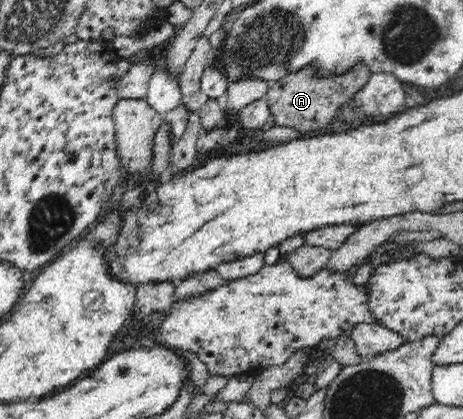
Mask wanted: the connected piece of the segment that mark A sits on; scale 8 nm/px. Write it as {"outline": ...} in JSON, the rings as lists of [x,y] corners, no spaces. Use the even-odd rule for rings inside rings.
{"outline":[[[356,65],[347,72],[329,76],[318,76],[312,66],[289,73],[278,81],[270,83],[264,95],[271,111],[271,124],[295,127],[300,132],[322,129],[334,121],[339,109],[369,82],[370,76],[370,68],[366,65]]]}

